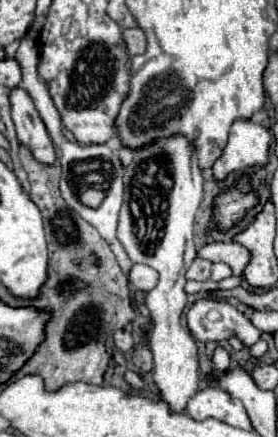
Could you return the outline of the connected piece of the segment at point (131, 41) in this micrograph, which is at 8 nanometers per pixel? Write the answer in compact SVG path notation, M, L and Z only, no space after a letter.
M138 27L124 29L124 43L126 43L126 51L128 51L130 57L134 57L138 53L144 53L144 49L146 49L144 33Z

